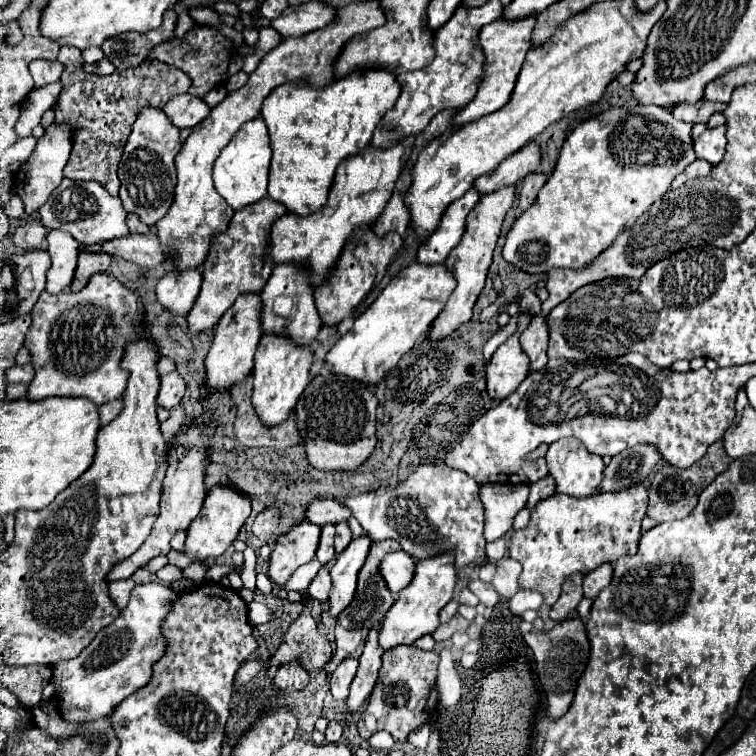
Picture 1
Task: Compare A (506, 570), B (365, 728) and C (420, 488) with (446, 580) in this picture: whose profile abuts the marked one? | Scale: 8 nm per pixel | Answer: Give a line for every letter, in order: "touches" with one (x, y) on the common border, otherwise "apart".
A: apart
B: touches (399, 644)
C: touches (439, 554)

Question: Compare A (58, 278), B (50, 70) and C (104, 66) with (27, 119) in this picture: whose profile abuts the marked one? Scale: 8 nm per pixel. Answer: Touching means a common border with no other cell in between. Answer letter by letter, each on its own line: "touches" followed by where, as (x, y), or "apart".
A: apart
B: touches (47, 84)
C: apart

